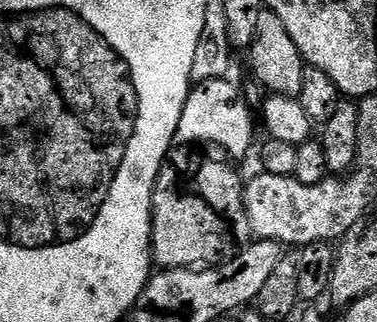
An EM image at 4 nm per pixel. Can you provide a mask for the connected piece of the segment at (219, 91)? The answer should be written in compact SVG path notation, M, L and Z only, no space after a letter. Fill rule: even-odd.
M227 78L197 83L189 90L188 100L178 121L175 142L180 145L213 143L228 155L240 159L252 147L252 113L241 88Z

